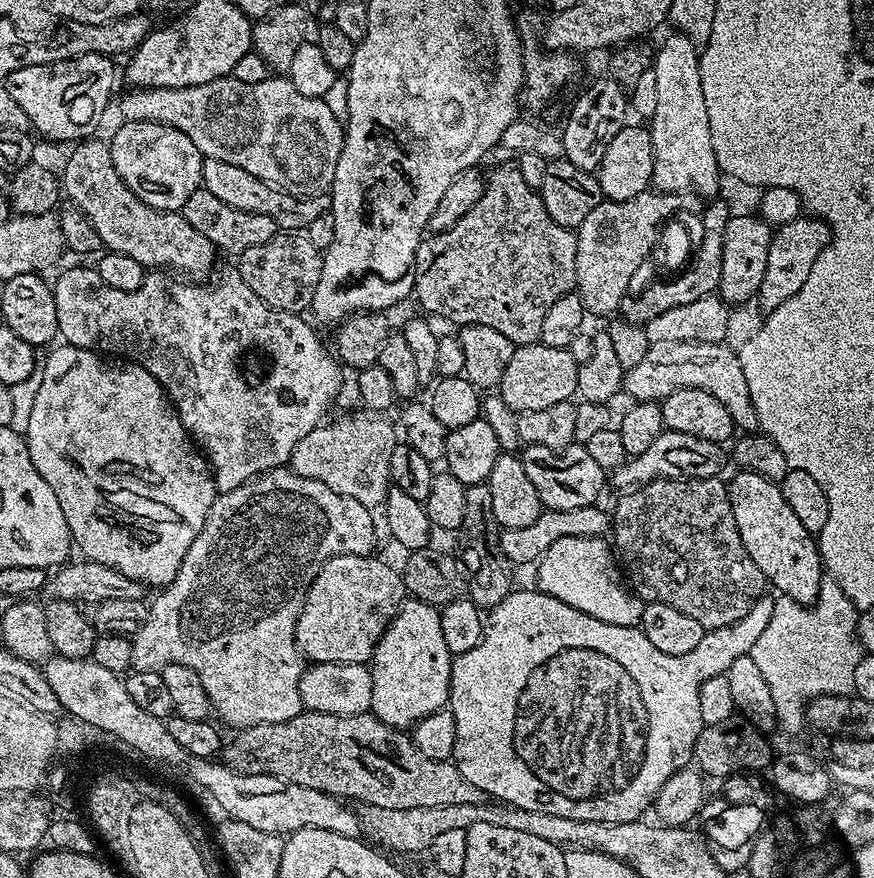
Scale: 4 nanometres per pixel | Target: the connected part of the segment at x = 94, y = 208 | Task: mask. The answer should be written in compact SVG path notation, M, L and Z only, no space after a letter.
M85 138L79 141L71 149L68 160L63 161L62 192L71 203L82 210L82 214L86 214L86 218L90 218L90 226L94 226L94 230L98 230L98 238L102 238L104 248L109 252L126 254L130 258L135 258L148 270L171 270L173 273L189 272L192 275L189 277L193 281L207 281L209 279L208 271L211 270L216 256L218 257L216 247L206 238L202 238L202 234L198 234L198 230L194 230L194 226L190 226L190 222L186 222L186 218L180 212L163 212L157 208L146 206L146 202L142 202L142 198L138 198L134 194L134 190L130 190L126 186L126 182L122 182L118 170L114 170L109 141L96 139Z

